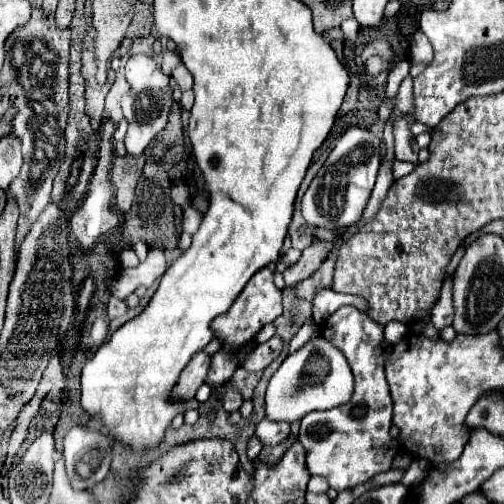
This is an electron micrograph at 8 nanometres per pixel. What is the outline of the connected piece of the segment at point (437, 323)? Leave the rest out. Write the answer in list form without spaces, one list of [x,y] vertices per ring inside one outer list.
[[[453,275],[443,281],[439,301],[433,307],[431,323],[437,331],[449,327],[453,322],[453,301],[452,301]]]

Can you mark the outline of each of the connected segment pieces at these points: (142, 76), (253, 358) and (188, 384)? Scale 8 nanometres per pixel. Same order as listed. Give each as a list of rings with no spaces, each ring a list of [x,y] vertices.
[[[133,55],[125,65],[125,75],[131,85],[131,93],[123,99],[123,115],[129,123],[129,131],[125,137],[125,147],[129,157],[141,157],[151,143],[151,139],[161,131],[167,123],[167,113],[173,103],[173,89],[169,87],[169,77],[157,67],[155,59],[149,55]]]
[[[275,335],[275,337],[271,337],[267,343],[259,343],[259,345],[241,361],[241,367],[243,367],[245,371],[253,371],[253,373],[263,371],[263,369],[281,353],[281,349],[283,349],[283,343],[281,343],[281,339]]]
[[[205,351],[195,353],[195,355],[191,357],[191,361],[187,363],[187,367],[183,369],[183,373],[181,373],[181,377],[179,377],[179,383],[175,385],[175,391],[173,391],[175,395],[173,395],[173,397],[175,397],[175,399],[181,399],[181,401],[195,397],[197,389],[199,389],[203,383],[207,383],[205,379],[207,379],[209,369],[211,369],[211,355],[205,353]]]

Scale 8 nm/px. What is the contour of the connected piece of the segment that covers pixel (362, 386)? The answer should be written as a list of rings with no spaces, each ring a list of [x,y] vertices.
[[[339,307],[321,323],[321,335],[331,341],[349,361],[355,375],[355,393],[351,407],[341,405],[329,411],[315,411],[301,419],[299,443],[307,453],[307,469],[311,475],[325,477],[337,489],[353,489],[369,481],[381,471],[389,471],[399,443],[389,435],[391,429],[391,395],[385,377],[385,361],[393,345],[385,341],[383,325],[369,319],[355,307]]]

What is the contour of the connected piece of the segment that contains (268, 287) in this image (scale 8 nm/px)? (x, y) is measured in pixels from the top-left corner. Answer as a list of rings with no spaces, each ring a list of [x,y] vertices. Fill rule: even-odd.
[[[269,267],[259,269],[259,273],[255,273],[249,283],[245,285],[245,289],[239,293],[239,297],[233,301],[233,305],[229,307],[227,313],[215,317],[213,321],[213,331],[217,333],[217,337],[225,343],[225,347],[229,351],[239,349],[241,345],[245,345],[247,341],[251,341],[255,337],[255,333],[267,325],[273,323],[279,315],[281,315],[281,291],[275,287],[273,283],[273,271]]]

